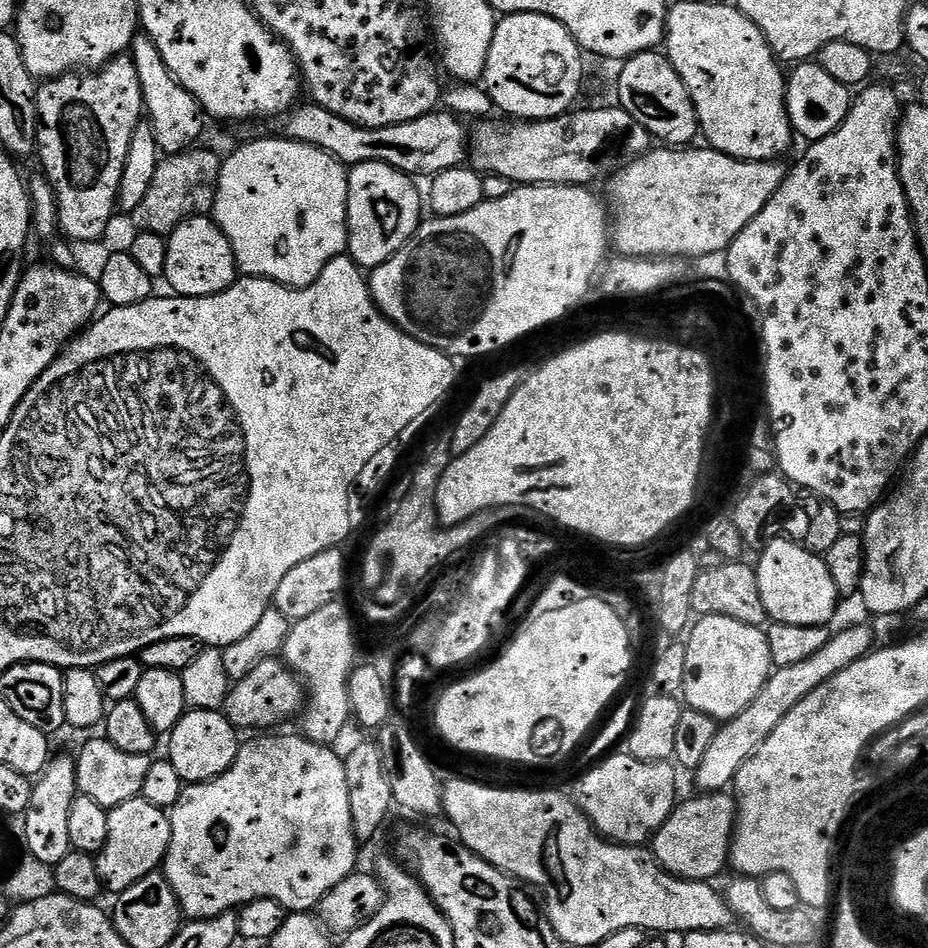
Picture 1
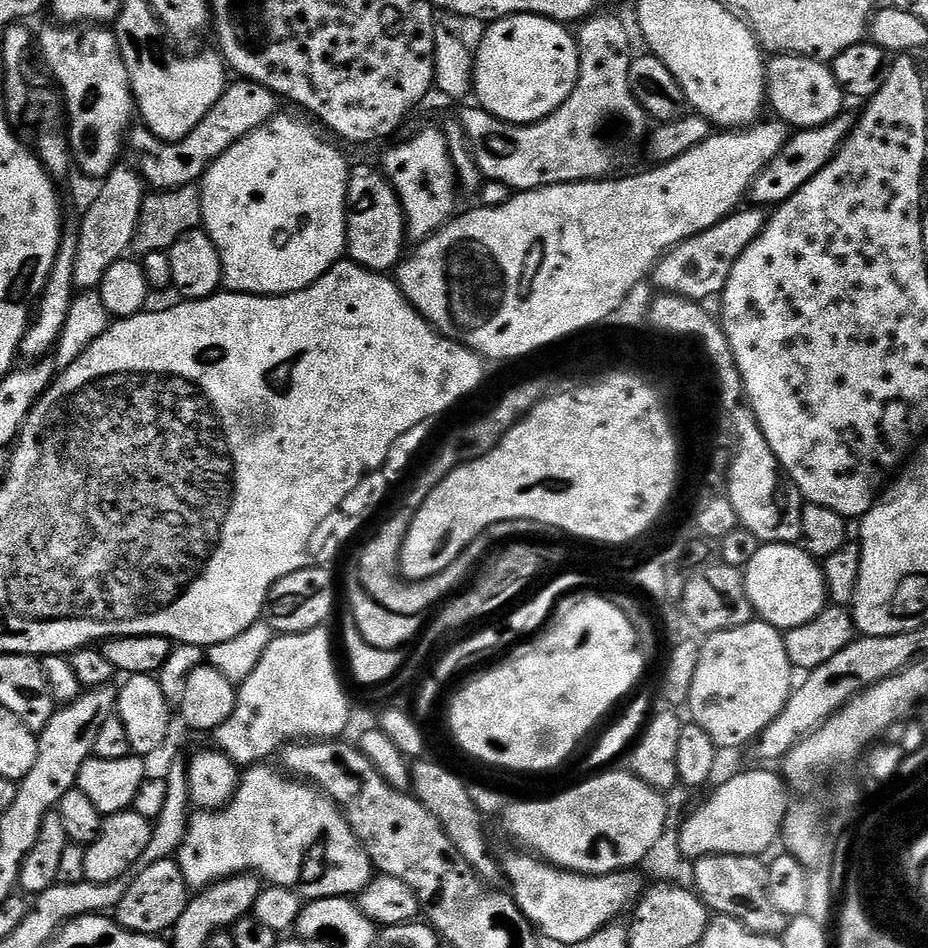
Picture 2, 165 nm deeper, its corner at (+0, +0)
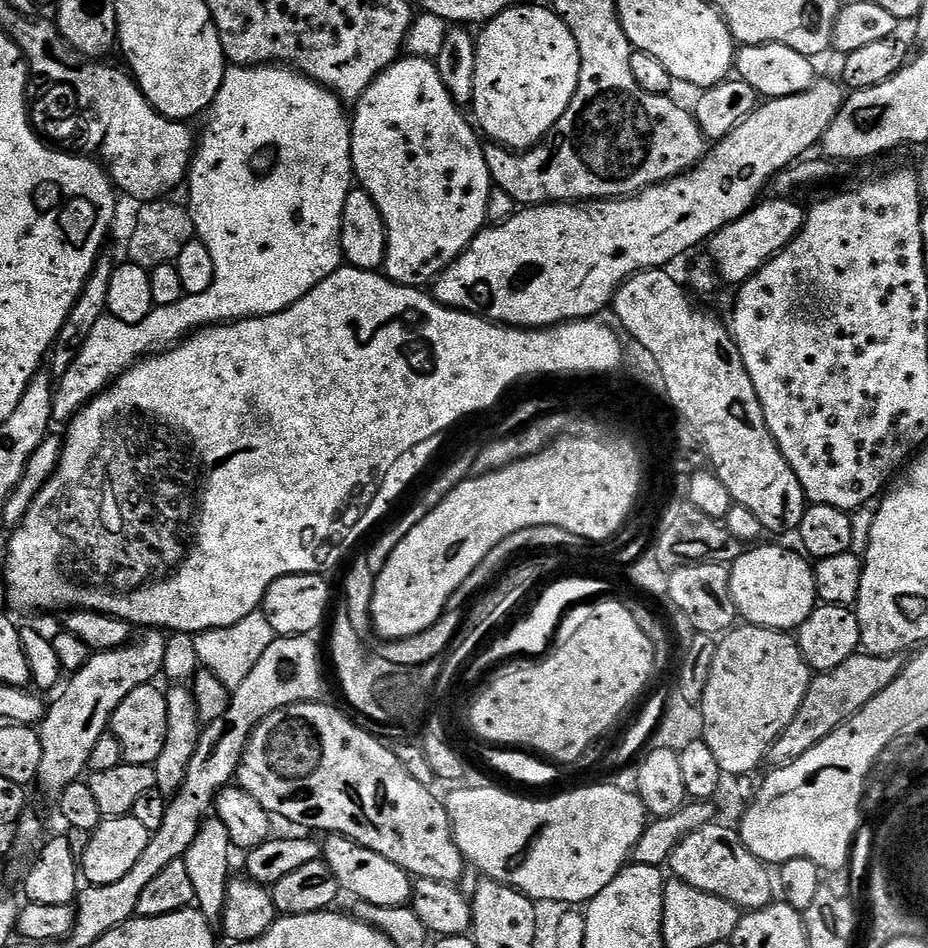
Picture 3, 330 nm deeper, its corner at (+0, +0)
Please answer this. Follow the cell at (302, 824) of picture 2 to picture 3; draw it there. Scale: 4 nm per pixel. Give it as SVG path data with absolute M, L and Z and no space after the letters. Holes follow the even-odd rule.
M332 834L323 841L322 858L334 870L336 880L345 893L356 900L365 900L374 906L402 906L412 898L413 877L403 872L394 862L374 854L374 850L354 843L347 836Z

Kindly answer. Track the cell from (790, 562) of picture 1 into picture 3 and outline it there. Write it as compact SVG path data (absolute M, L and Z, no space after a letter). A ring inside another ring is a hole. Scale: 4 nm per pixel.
M764 542L741 551L738 559L730 565L730 590L736 603L736 611L743 619L744 616L748 619L745 621L749 625L757 628L799 629L800 624L806 622L808 615L818 606L813 565L799 551L791 552L788 548L779 548L776 544L768 543Z

